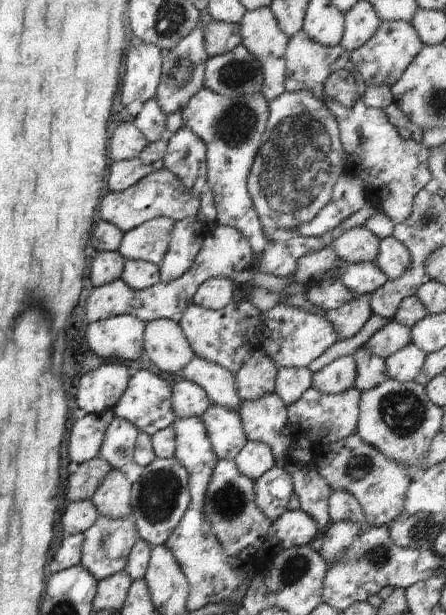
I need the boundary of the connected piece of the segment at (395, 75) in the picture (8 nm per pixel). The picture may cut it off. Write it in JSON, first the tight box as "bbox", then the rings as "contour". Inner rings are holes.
{"bbox":[349,21,423,87],"contour":[[[383,21],[378,31],[360,49],[349,51],[349,57],[367,87],[392,87],[402,77],[423,46],[416,29],[407,21]]]}

